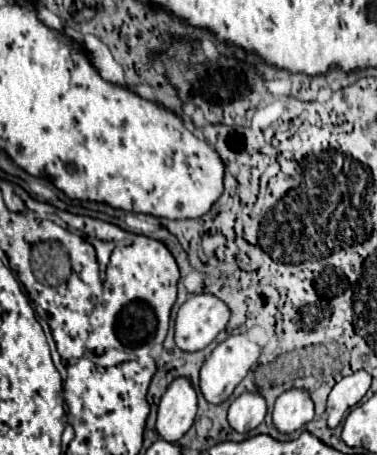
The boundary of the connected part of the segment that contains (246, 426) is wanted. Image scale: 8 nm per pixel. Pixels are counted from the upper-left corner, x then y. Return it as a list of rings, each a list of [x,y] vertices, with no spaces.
[[[243,392],[231,402],[227,418],[237,432],[249,432],[257,428],[265,418],[265,398],[257,392]]]

